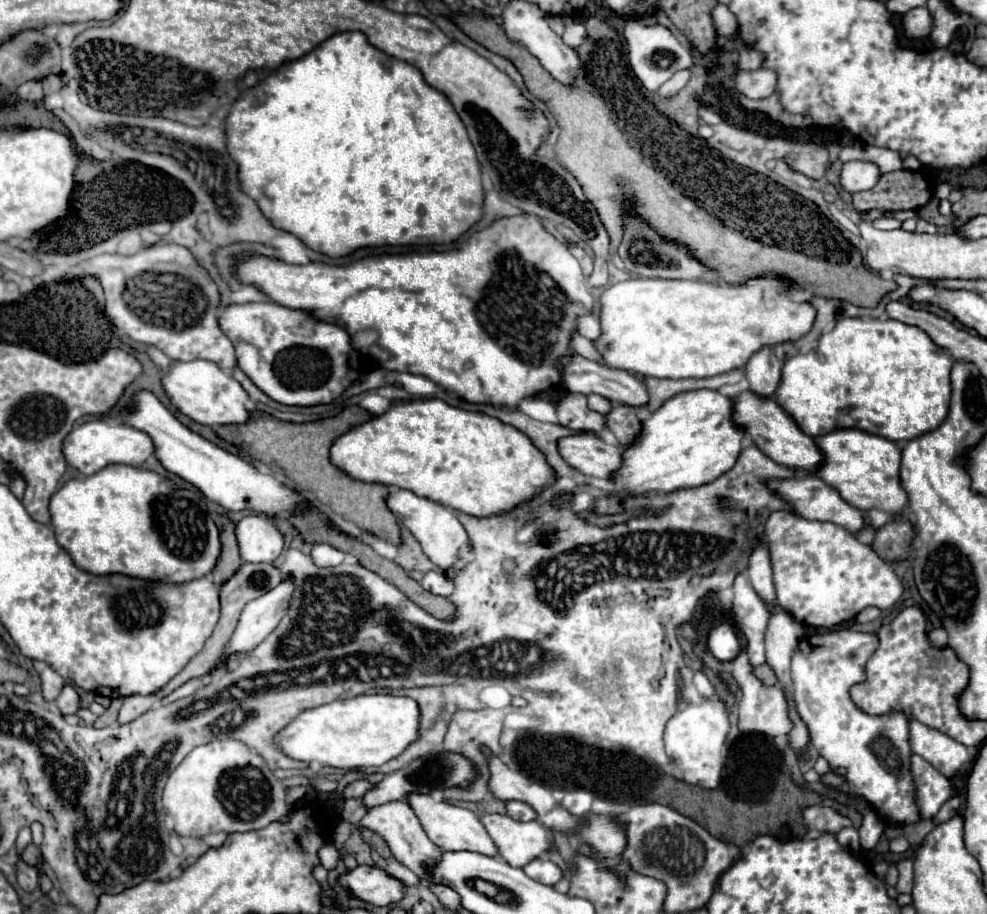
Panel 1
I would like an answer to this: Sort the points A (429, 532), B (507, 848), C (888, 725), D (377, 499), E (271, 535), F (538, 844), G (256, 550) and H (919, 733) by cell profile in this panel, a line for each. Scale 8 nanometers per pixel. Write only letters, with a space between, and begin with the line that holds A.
A
B F
C
D
E G
H

